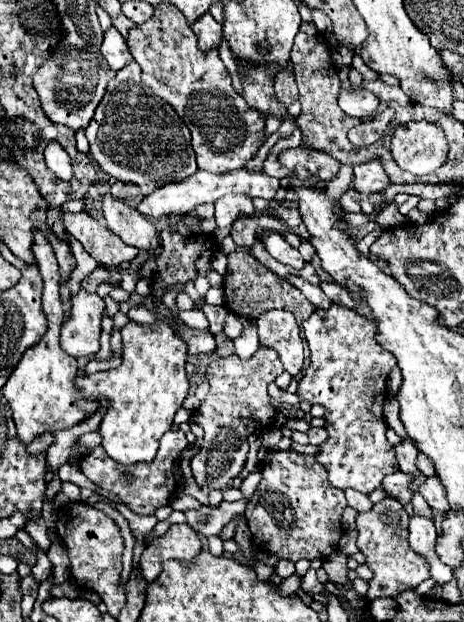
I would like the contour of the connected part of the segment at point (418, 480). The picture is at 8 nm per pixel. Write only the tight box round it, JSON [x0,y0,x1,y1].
[395,441,427,493]

